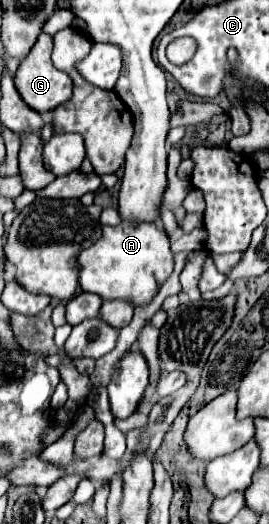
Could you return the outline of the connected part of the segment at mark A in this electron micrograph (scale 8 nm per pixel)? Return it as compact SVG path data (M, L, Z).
M121 222L117 226L105 226L103 236L87 250L77 256L79 266L79 286L83 292L91 292L101 296L103 300L129 300L133 306L147 306L151 298L157 294L159 286L173 272L173 252L169 238L163 226L157 224L131 224Z

